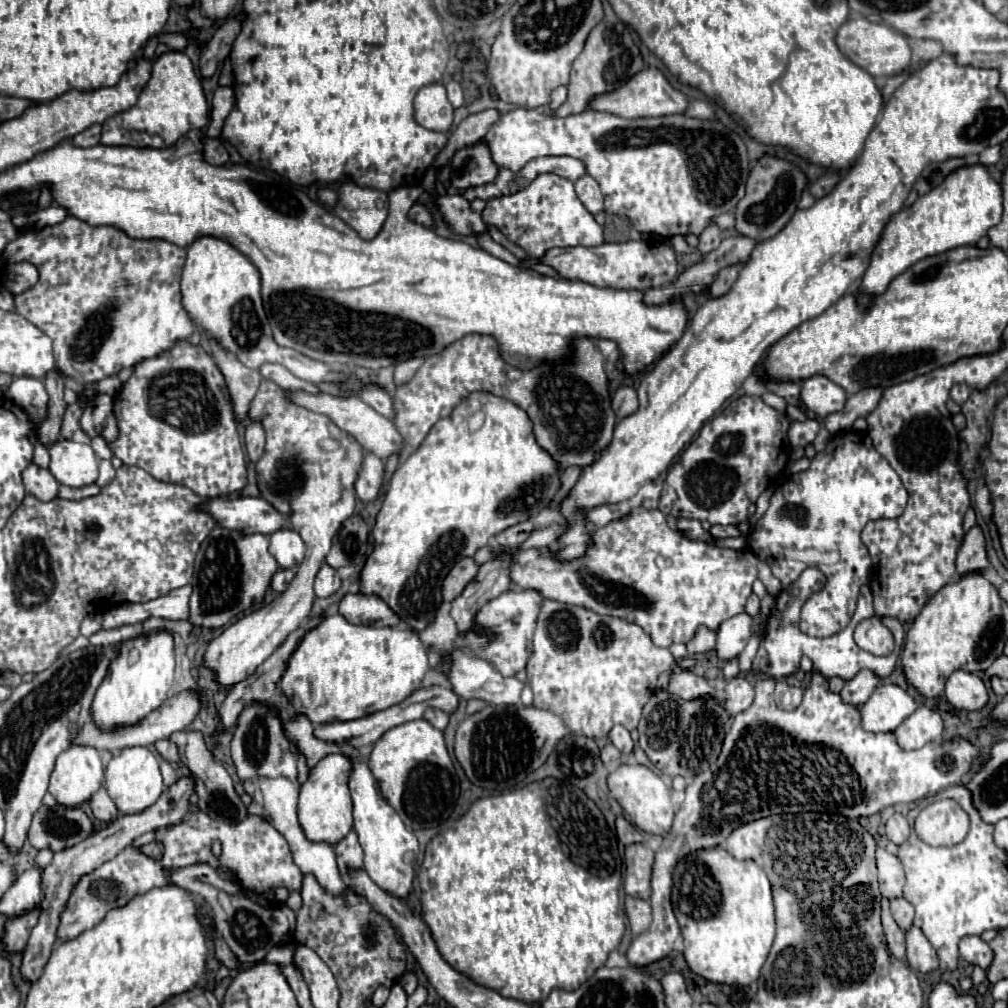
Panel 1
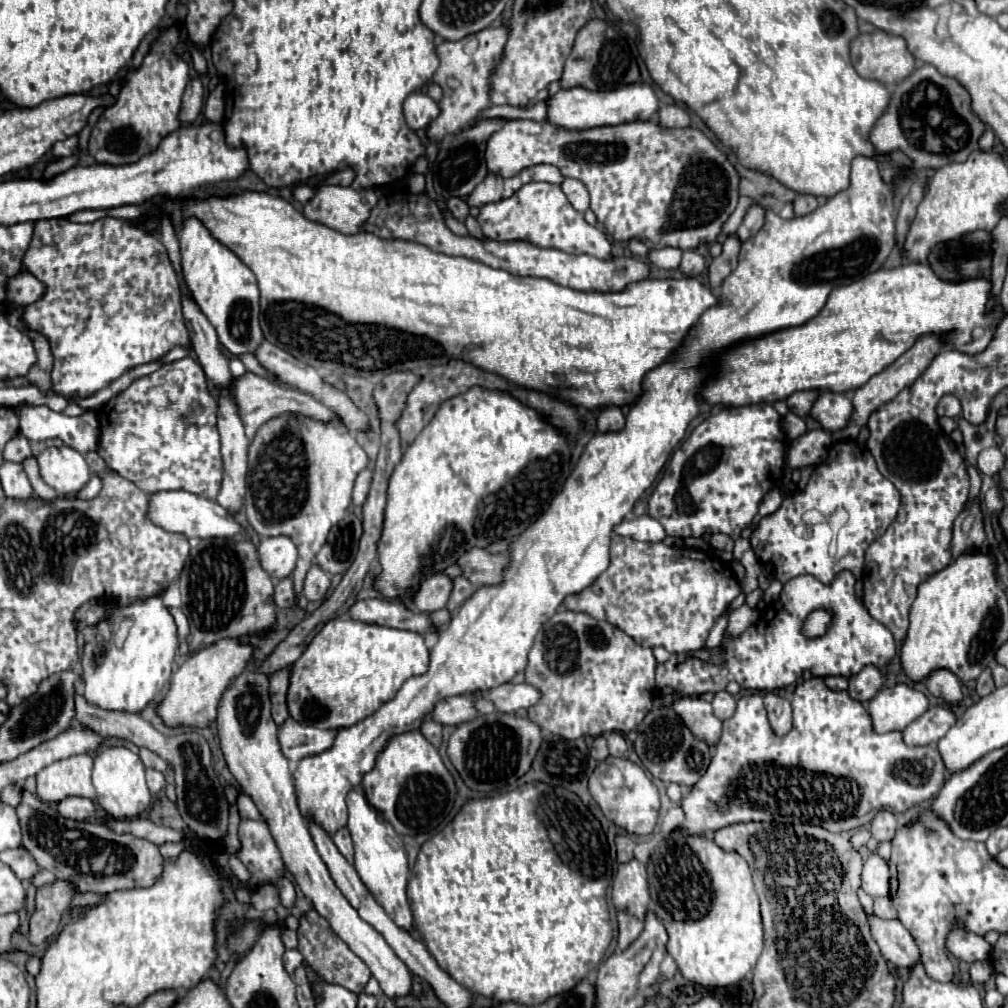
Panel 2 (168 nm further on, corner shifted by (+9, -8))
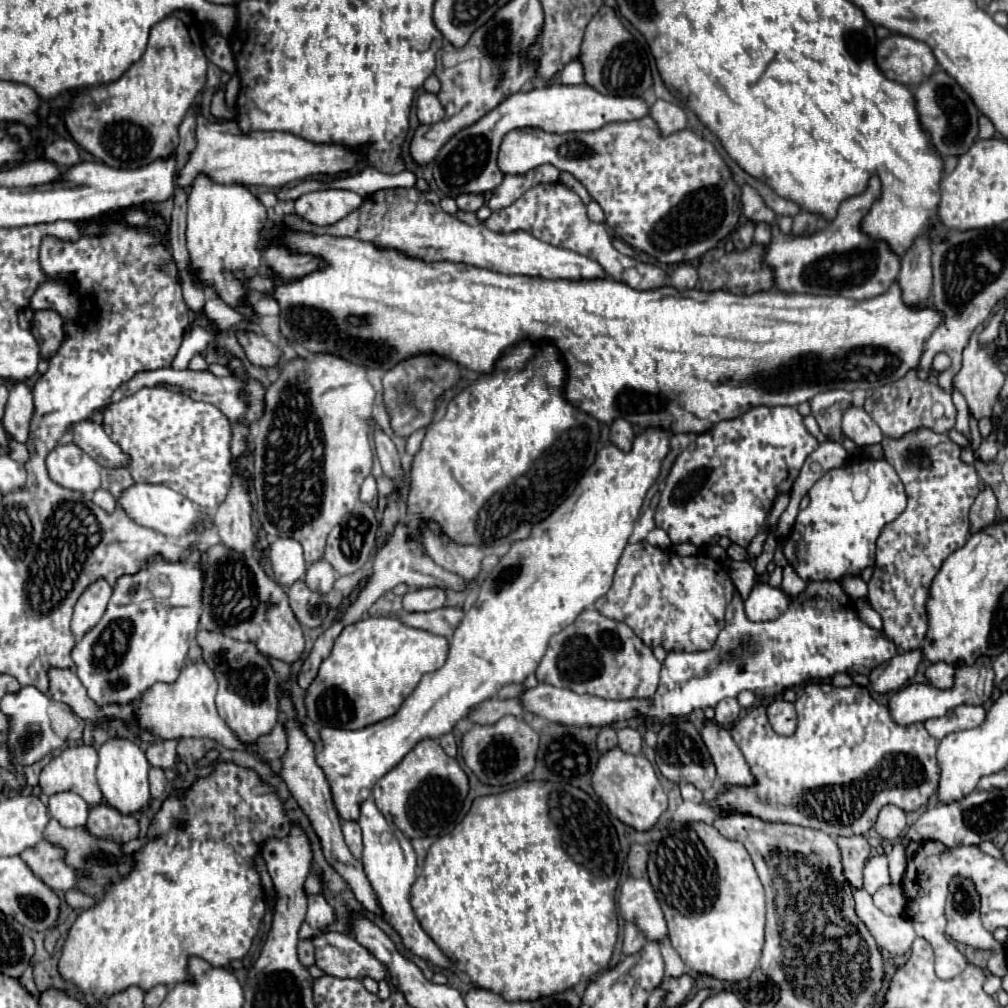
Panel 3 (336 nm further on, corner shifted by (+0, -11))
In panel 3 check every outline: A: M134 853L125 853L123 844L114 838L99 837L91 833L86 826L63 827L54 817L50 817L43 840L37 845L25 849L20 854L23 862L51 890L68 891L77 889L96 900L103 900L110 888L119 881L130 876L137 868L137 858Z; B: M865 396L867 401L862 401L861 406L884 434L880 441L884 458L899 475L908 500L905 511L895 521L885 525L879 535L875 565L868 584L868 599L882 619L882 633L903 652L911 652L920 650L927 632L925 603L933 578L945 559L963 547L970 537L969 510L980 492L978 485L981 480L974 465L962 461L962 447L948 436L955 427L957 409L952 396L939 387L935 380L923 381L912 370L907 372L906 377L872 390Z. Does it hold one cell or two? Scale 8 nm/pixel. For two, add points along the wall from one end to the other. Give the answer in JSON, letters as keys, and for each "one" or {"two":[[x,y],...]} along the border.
{"A":{"two":[[43,840],[47,840],[63,853],[62,860],[75,873],[76,887]]},"B":{"two":[[947,434],[936,432],[924,426],[918,426],[900,436],[884,436]]}}

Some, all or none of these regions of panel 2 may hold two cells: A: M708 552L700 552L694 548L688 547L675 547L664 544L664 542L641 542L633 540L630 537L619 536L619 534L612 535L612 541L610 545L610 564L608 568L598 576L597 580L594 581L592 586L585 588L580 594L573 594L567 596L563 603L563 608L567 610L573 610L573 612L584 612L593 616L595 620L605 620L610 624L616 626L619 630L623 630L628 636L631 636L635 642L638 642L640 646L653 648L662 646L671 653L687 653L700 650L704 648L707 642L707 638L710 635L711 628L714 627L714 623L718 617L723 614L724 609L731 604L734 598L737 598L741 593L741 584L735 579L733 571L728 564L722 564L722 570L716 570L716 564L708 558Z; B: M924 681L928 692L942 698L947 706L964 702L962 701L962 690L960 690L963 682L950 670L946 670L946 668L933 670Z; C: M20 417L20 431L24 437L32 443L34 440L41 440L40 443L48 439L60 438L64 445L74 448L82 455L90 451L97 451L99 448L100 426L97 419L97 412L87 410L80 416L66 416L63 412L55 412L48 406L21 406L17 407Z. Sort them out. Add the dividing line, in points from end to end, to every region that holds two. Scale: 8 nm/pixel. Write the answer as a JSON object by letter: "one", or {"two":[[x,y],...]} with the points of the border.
{"A":"one","B":"one","C":"one"}

